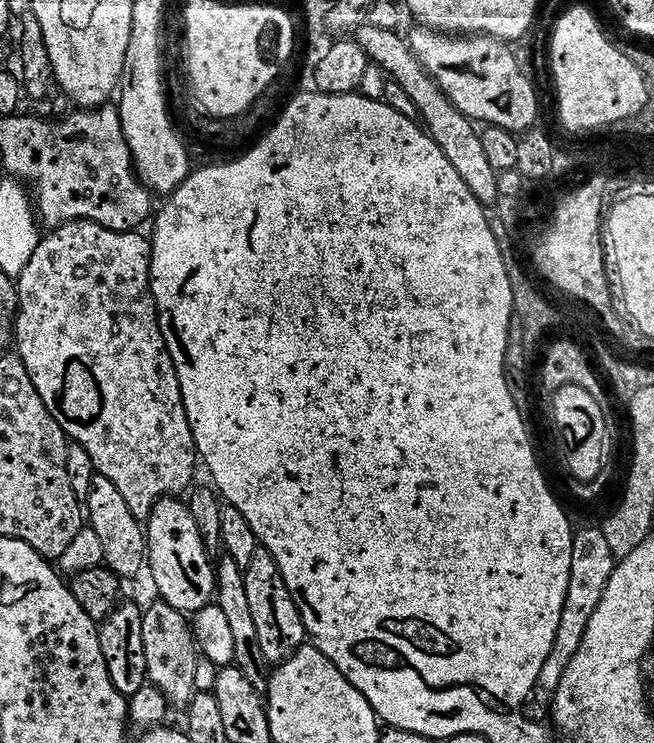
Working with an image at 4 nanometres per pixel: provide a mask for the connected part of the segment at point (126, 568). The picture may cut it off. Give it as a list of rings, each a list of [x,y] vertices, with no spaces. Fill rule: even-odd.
[[[96,474],[92,478],[86,501],[86,520],[102,542],[103,563],[118,577],[136,576],[140,571],[145,571],[148,562],[145,525],[136,518],[129,506],[126,506],[126,498],[118,494],[118,486],[114,486],[114,482],[110,482],[105,476]]]

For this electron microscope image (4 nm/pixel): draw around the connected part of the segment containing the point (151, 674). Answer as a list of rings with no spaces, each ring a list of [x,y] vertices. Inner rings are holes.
[[[157,600],[141,615],[142,642],[146,658],[147,681],[157,687],[165,696],[169,705],[176,711],[187,711],[197,688],[195,676],[198,666],[198,645],[195,629],[189,617],[170,607],[163,600]]]

